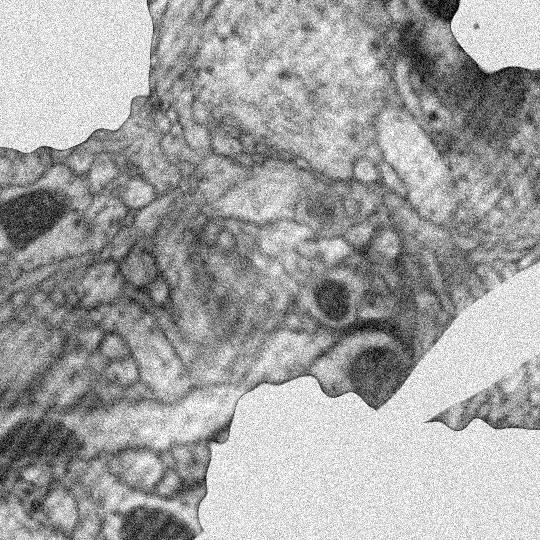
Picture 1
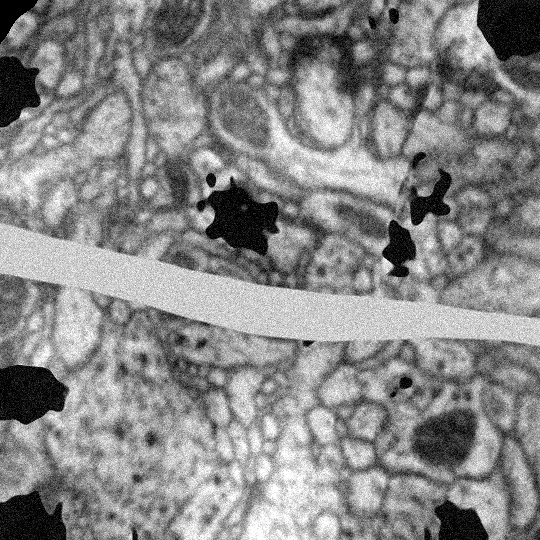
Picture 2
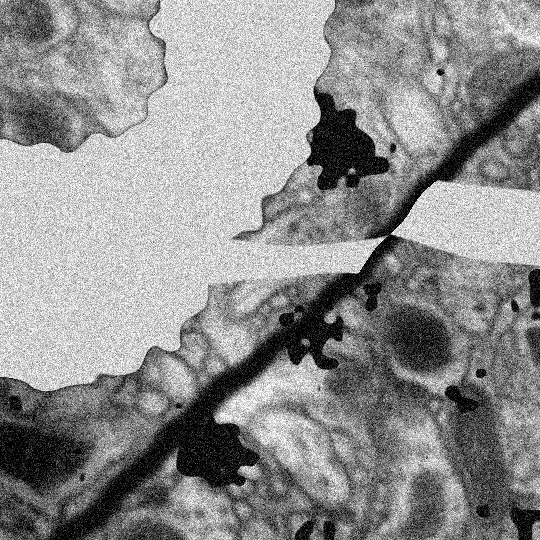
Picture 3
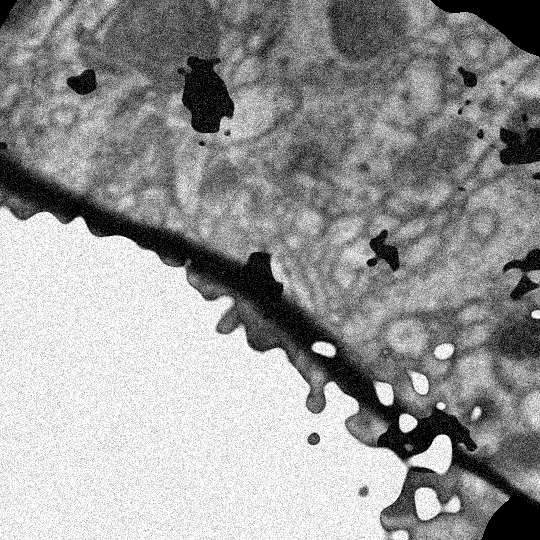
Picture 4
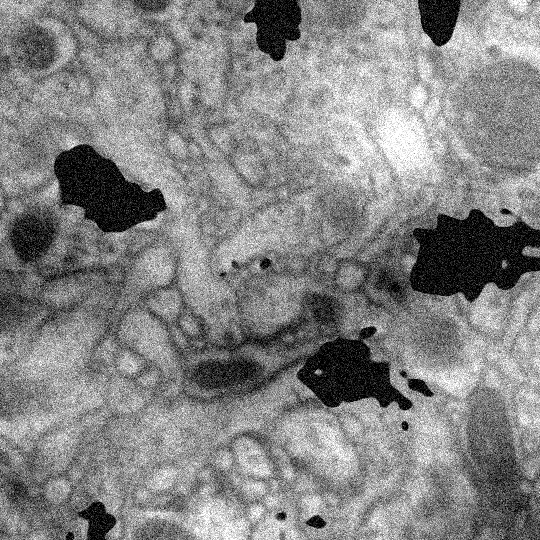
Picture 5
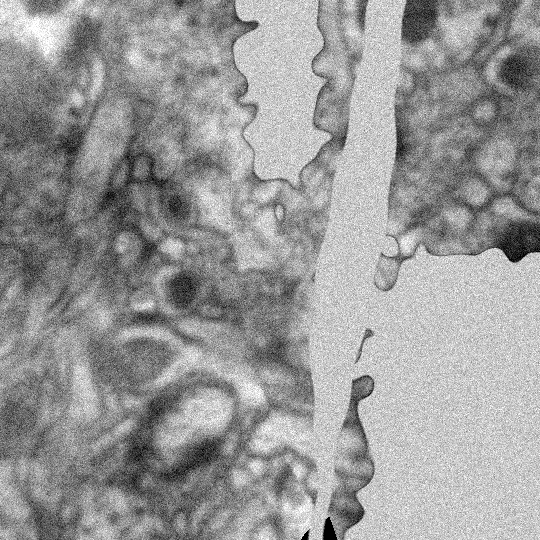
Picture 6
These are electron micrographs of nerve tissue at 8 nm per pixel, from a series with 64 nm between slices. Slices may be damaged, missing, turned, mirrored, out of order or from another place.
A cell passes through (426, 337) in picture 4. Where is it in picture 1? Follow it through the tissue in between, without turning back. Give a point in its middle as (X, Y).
(137, 193)

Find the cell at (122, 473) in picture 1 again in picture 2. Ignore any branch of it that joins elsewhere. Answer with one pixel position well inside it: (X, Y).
(490, 117)

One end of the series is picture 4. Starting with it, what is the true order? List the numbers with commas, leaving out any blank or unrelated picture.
4, 3, 5, 2, 6, 1

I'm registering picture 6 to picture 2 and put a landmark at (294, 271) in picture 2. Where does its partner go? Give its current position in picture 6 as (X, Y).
(273, 303)

